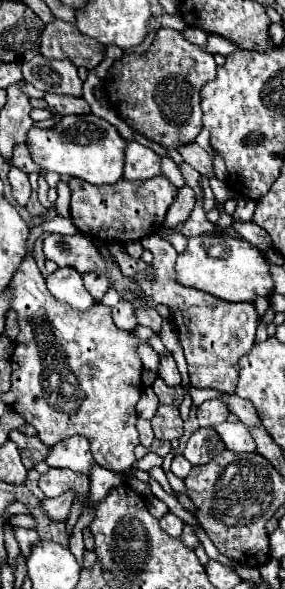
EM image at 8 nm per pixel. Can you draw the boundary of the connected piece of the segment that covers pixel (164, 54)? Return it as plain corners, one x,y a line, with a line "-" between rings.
159,29
151,47
138,57
125,54
111,65
103,81
103,93
137,133
177,149
191,143
201,131
201,87
215,79
217,63
203,47
189,43
177,29

